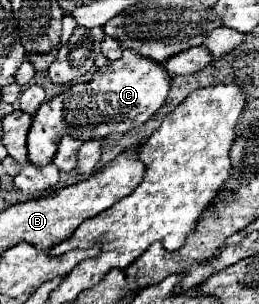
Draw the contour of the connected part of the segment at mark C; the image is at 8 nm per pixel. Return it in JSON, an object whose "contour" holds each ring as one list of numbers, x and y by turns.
{"contour":[[123,51,123,57,119,61,111,61,99,67,93,73,91,81,73,83,69,91,41,103,33,115,33,123,27,135,29,161,37,165,51,163,57,151,57,143,63,135,71,135,83,141,103,141,109,135,125,135,137,125,147,123,159,111,159,103,165,103,169,81,171,77,159,63,145,59,135,51]]}

